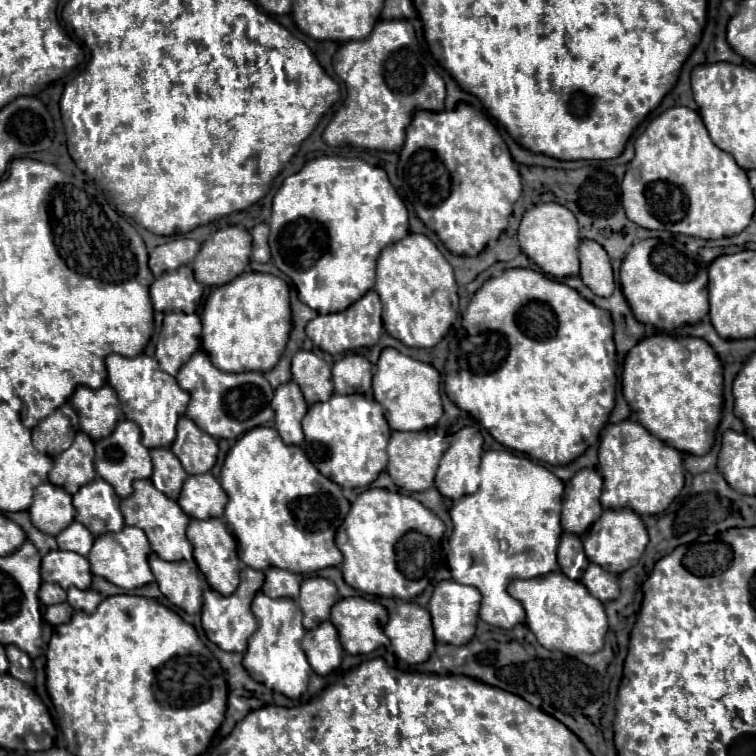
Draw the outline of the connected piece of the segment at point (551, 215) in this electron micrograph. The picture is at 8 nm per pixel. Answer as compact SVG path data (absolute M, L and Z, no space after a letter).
M537 204L535 208L527 210L523 214L523 220L519 224L519 246L521 250L549 276L563 278L563 276L577 276L579 274L580 262L577 256L579 248L579 226L575 222L575 216L571 210L567 210L561 204Z

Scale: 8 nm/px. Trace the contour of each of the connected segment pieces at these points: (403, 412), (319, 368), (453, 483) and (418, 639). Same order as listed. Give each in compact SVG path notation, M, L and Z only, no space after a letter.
M385 348L377 362L377 372L373 374L373 392L375 400L385 410L385 418L391 430L419 432L431 428L443 414L439 382L441 376L431 364L413 360L395 348Z
M299 350L293 356L291 374L309 404L325 402L333 394L331 366L309 350Z
M467 426L452 435L447 452L439 462L435 476L437 490L451 500L467 494L467 480L477 474L483 454L483 436L479 428Z
M399 602L397 608L389 616L385 634L389 636L393 652L397 654L397 658L407 662L407 664L421 664L421 662L425 662L429 658L429 654L433 652L433 648L435 648L431 616L417 602Z

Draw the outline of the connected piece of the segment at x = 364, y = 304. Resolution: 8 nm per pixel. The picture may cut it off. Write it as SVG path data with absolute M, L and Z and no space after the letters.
M369 290L363 298L359 298L355 304L351 304L345 312L325 314L325 316L319 314L305 328L305 332L313 340L313 344L329 354L343 354L343 352L359 350L359 348L371 348L377 344L381 330L383 330L381 302L379 302L379 296L375 290Z

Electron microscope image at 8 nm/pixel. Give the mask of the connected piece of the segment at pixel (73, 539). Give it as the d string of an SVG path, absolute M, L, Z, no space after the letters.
M71 522L71 526L67 526L57 536L57 544L59 544L59 550L69 550L69 552L77 552L81 556L87 556L87 552L93 546L93 534L83 524Z

